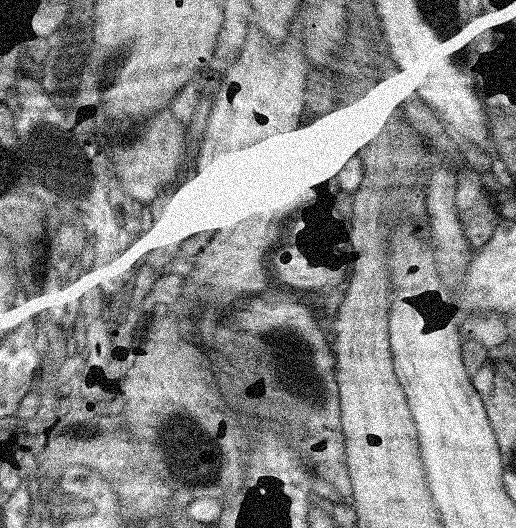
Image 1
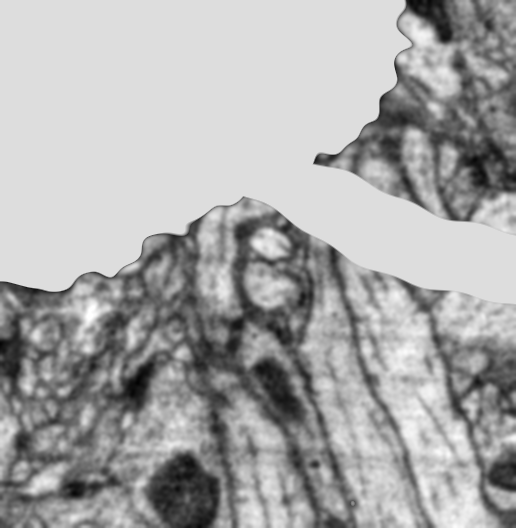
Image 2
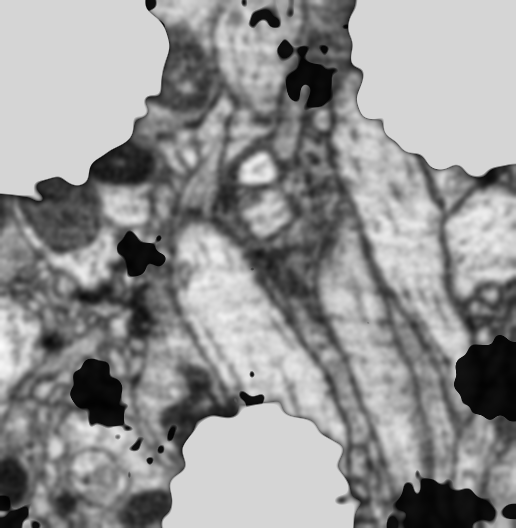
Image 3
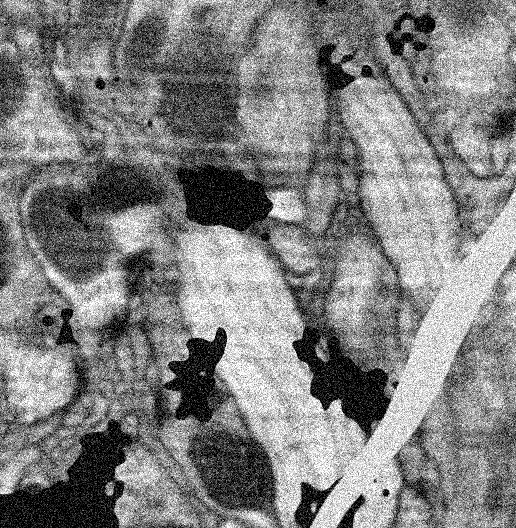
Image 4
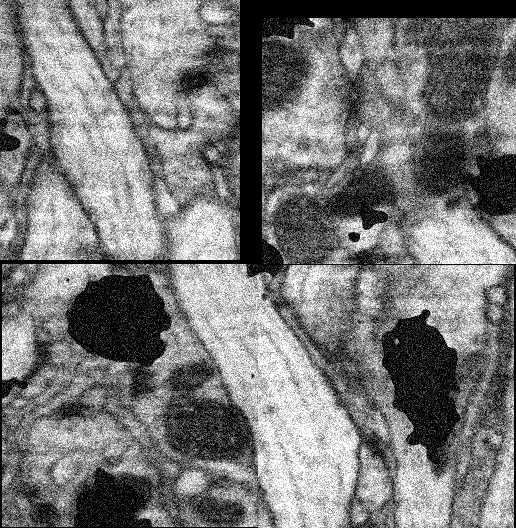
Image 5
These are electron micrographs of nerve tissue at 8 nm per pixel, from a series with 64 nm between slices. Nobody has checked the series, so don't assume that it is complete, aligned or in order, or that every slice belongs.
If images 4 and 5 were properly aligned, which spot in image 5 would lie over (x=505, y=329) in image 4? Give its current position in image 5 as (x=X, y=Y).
(x=443, y=278)

